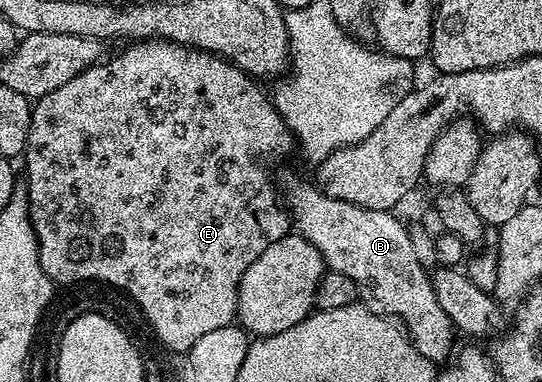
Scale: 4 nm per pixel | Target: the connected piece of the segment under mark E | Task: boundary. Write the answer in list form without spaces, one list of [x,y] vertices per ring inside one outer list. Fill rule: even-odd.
[[[144,40],[138,44],[128,45],[128,47],[128,50],[123,50],[120,54],[113,55],[112,58],[110,56],[104,57],[73,80],[69,80],[69,84],[61,84],[61,88],[53,88],[53,92],[49,92],[32,105],[29,140],[25,151],[25,159],[27,158],[27,183],[25,183],[27,206],[31,209],[31,223],[37,236],[41,268],[50,276],[52,283],[81,282],[81,284],[88,284],[93,278],[105,278],[111,279],[111,282],[118,283],[120,286],[125,286],[127,290],[131,290],[135,294],[143,306],[146,306],[152,322],[155,322],[159,333],[163,335],[165,340],[163,346],[167,350],[176,350],[179,356],[183,356],[193,348],[193,344],[197,344],[197,340],[201,340],[201,336],[206,336],[207,333],[213,332],[217,328],[230,326],[236,321],[237,296],[239,295],[241,276],[245,276],[245,268],[249,268],[249,264],[253,264],[253,260],[257,260],[257,256],[261,256],[261,252],[265,252],[265,248],[269,248],[269,244],[277,244],[292,229],[286,205],[281,201],[280,195],[273,185],[272,175],[271,178],[267,175],[263,161],[266,160],[267,154],[287,154],[290,152],[291,146],[293,150],[293,137],[290,128],[286,126],[286,120],[279,114],[269,97],[268,91],[263,91],[259,87],[262,85],[256,79],[246,74],[244,70],[237,69],[230,60],[220,58],[219,55],[206,50],[196,50],[194,46],[182,46],[177,42],[164,42],[162,40]]]

